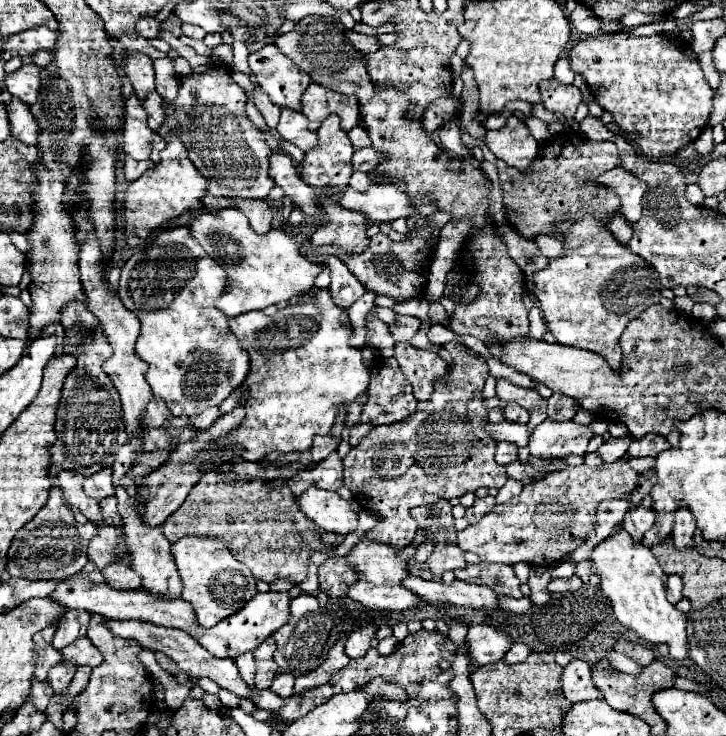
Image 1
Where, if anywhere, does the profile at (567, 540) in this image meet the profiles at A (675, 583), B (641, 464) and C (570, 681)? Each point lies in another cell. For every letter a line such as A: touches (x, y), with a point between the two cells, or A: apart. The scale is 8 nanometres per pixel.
A: apart
B: touches (630, 466)
C: apart

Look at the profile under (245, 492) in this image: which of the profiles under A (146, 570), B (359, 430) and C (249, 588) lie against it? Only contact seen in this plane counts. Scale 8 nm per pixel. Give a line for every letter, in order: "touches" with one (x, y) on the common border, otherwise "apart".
A: touches (165, 536)
B: apart
C: touches (226, 547)

